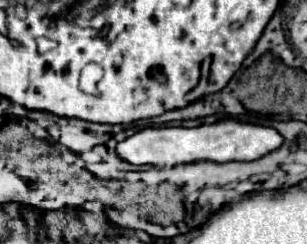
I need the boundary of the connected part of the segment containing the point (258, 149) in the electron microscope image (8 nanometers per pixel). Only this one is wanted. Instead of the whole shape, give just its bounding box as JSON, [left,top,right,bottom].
[115,119,283,167]

